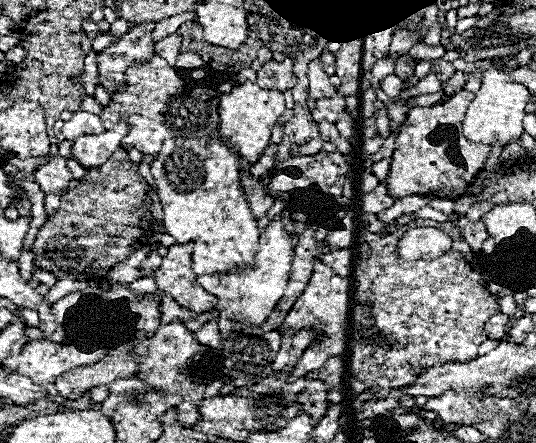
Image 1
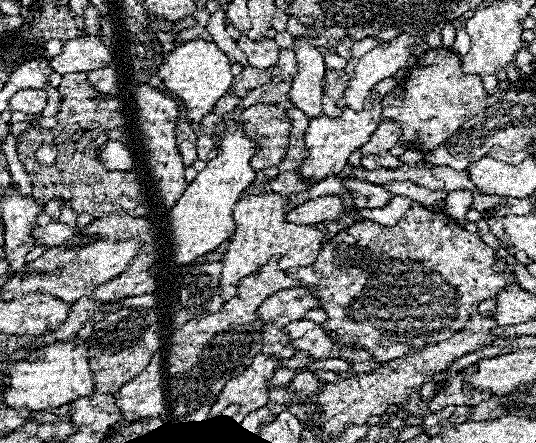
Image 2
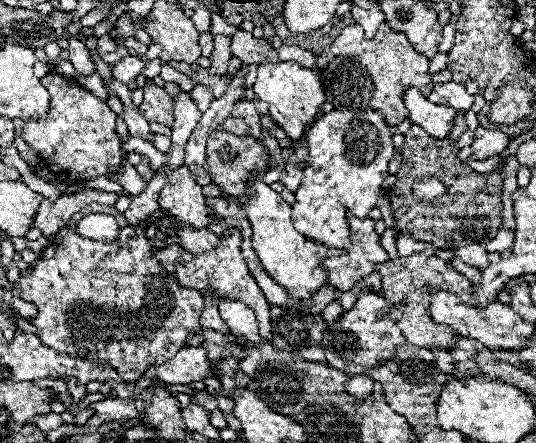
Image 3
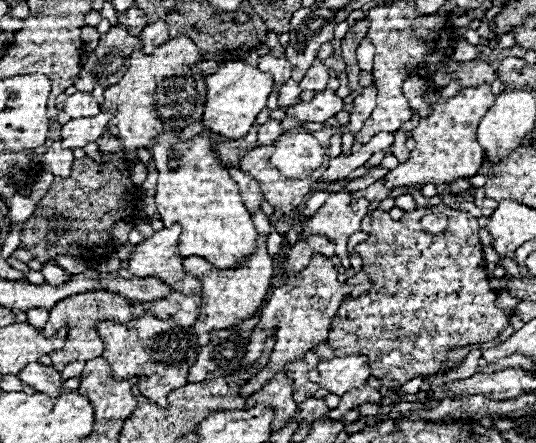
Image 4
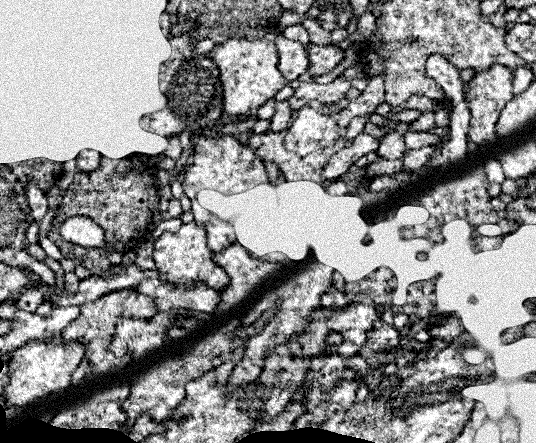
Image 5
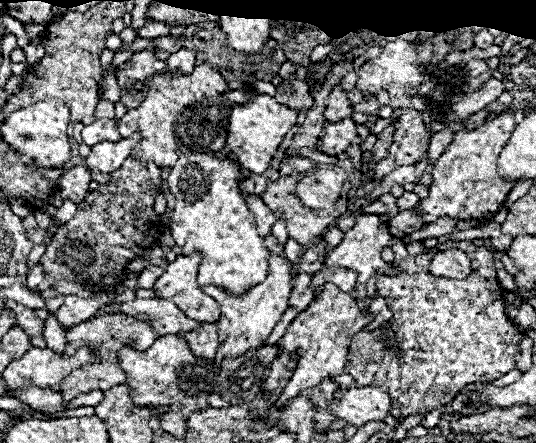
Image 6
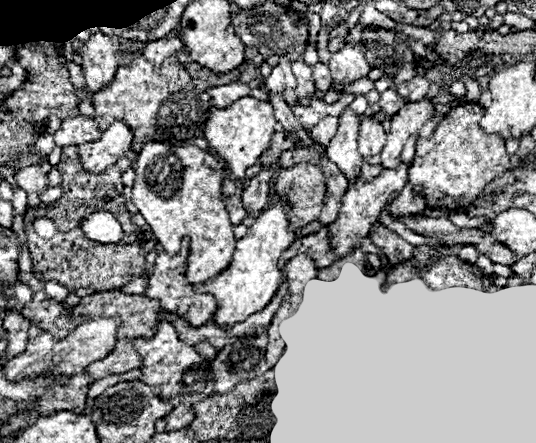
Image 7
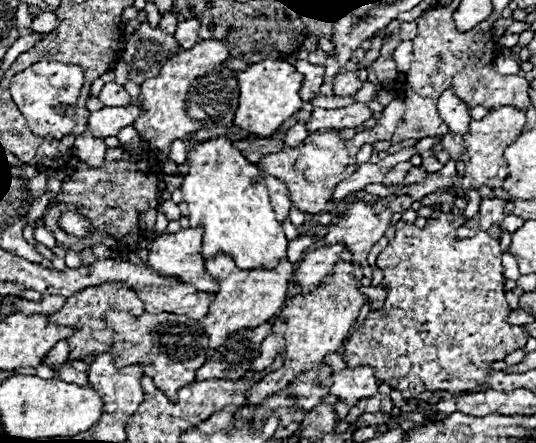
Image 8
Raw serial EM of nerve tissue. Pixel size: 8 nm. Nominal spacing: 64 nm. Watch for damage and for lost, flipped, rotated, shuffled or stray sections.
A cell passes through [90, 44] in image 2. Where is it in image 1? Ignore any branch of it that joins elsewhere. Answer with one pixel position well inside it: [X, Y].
[83, 122]

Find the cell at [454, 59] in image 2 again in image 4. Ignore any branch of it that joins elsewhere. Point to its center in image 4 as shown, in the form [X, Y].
[447, 149]

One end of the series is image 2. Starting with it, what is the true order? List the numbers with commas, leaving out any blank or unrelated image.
2, 7, 3, 1, 6, 4, 8, 5

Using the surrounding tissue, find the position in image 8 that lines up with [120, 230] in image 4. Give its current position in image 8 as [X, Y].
[145, 219]

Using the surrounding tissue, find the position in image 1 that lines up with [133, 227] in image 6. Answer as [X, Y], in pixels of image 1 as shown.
[120, 221]

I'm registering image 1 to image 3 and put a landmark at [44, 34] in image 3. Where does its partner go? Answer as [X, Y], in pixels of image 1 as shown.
[464, 48]

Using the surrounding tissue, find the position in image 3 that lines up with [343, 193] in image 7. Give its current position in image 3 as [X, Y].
[185, 159]

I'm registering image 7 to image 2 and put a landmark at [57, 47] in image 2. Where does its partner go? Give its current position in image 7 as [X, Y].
[56, 118]

